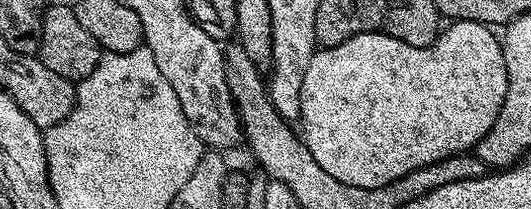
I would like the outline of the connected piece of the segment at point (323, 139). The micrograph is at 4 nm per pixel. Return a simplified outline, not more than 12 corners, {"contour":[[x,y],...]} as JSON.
{"contour":[[456,20],[320,47],[301,139],[349,186],[470,153],[500,123],[504,45]]}

